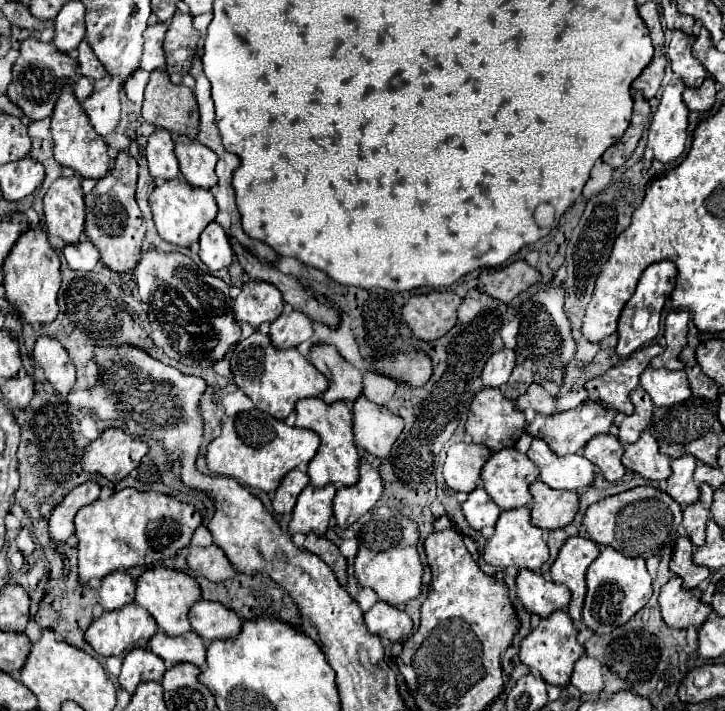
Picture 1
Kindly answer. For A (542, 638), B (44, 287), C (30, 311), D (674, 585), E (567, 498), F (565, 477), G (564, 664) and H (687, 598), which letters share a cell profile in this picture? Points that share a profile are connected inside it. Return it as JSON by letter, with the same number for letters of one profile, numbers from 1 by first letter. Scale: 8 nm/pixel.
{"A":1,"B":2,"C":2,"D":3,"E":4,"F":5,"G":1,"H":3}

